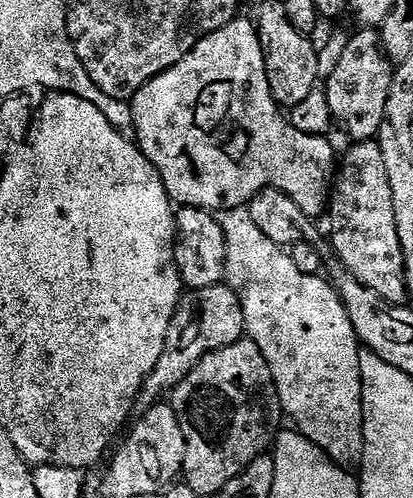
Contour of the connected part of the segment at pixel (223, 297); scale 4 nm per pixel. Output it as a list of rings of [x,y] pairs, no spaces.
[[[214,283],[205,289],[188,290],[179,300],[179,308],[171,318],[165,349],[135,399],[136,408],[145,412],[155,406],[166,396],[163,395],[166,391],[168,394],[174,389],[207,356],[207,352],[228,347],[244,338],[246,325],[239,295],[229,285]]]

